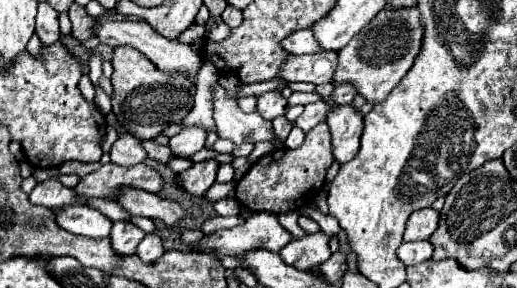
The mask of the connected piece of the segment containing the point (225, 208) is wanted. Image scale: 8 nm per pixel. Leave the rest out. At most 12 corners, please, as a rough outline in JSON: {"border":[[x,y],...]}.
{"border":[[222,198],[214,204],[218,216],[238,216],[240,204]]}

